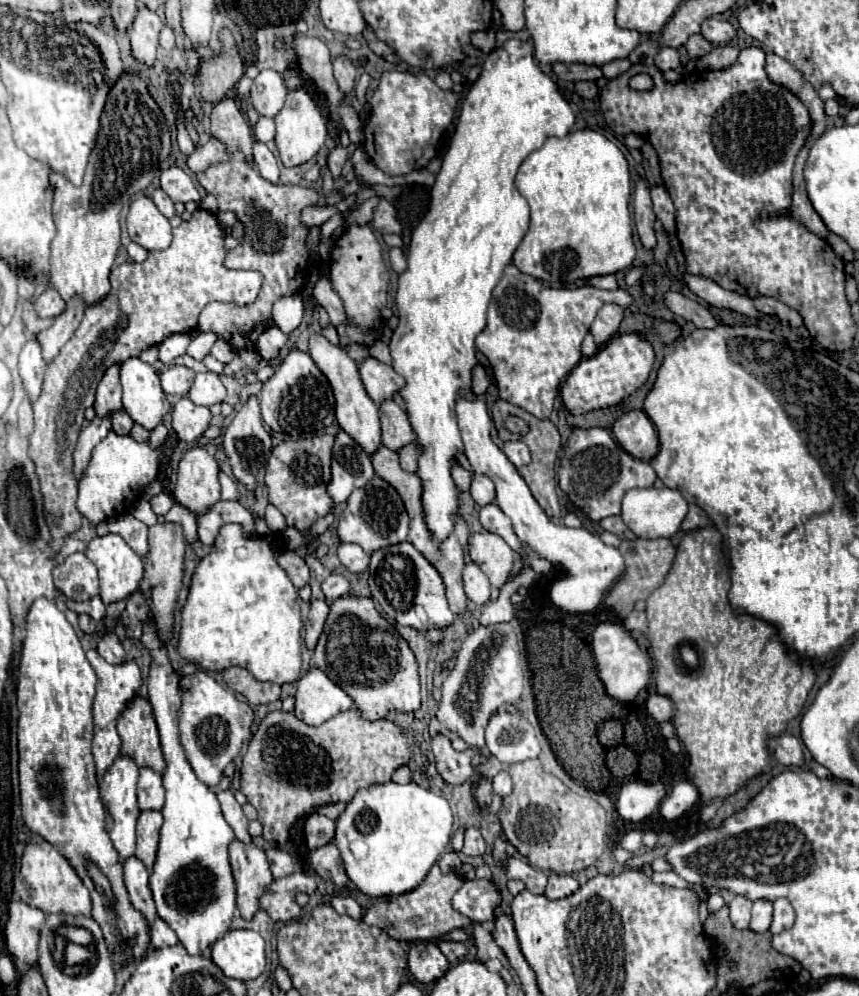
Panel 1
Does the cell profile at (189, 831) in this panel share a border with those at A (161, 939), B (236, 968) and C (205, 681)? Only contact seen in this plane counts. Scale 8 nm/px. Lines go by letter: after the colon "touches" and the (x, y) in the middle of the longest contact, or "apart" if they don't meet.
A: touches (170, 926)
B: touches (220, 938)
C: touches (181, 741)

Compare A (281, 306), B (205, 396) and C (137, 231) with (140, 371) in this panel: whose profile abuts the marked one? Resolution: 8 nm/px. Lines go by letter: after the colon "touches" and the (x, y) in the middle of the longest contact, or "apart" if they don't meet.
A: apart
B: apart
C: apart

